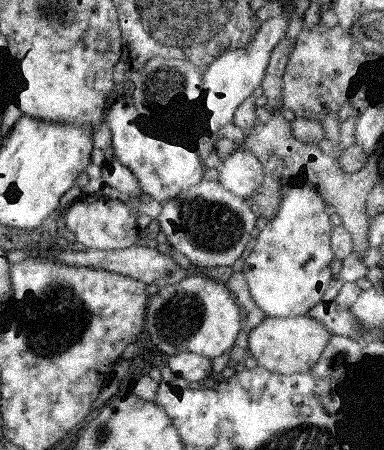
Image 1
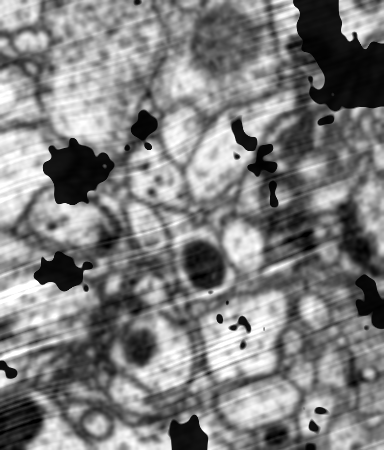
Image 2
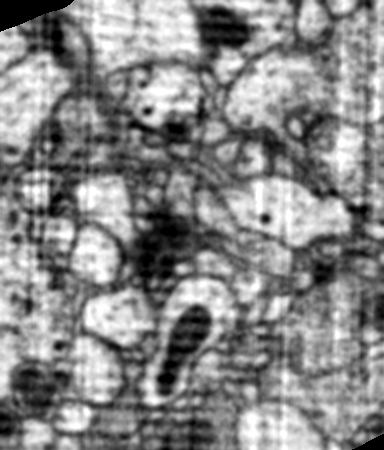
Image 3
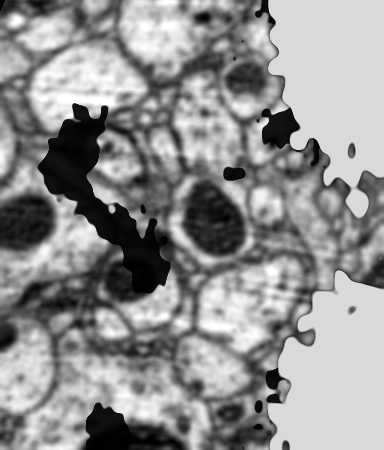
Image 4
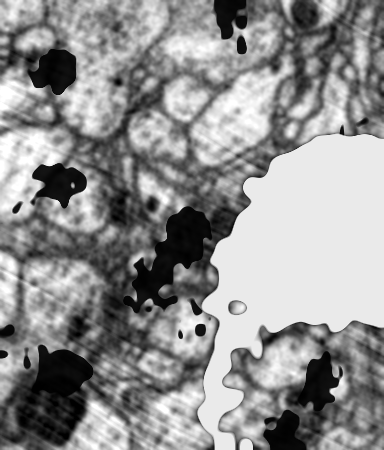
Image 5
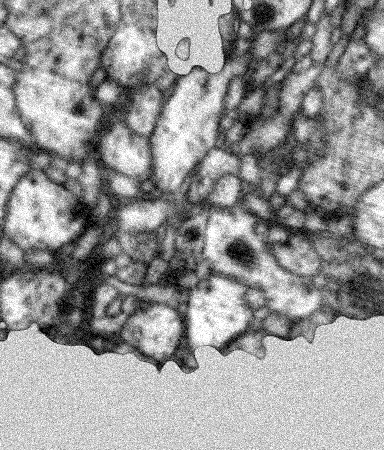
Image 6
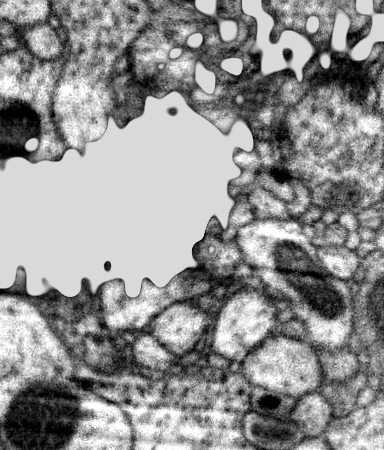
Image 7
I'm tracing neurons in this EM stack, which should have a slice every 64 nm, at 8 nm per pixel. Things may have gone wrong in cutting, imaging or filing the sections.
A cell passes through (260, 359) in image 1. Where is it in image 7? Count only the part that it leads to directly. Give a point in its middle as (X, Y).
(285, 366)

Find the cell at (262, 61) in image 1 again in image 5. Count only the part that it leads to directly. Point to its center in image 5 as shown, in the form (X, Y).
(241, 119)

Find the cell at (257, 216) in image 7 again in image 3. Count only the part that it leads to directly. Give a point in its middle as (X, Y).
(247, 284)

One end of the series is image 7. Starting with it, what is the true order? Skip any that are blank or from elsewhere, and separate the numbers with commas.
7, 3, 6, 5, 2, 4, 1

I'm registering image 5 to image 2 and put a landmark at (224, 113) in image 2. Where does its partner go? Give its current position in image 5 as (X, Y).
(245, 78)

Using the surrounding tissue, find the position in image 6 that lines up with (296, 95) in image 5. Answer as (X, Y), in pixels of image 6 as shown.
(251, 95)

